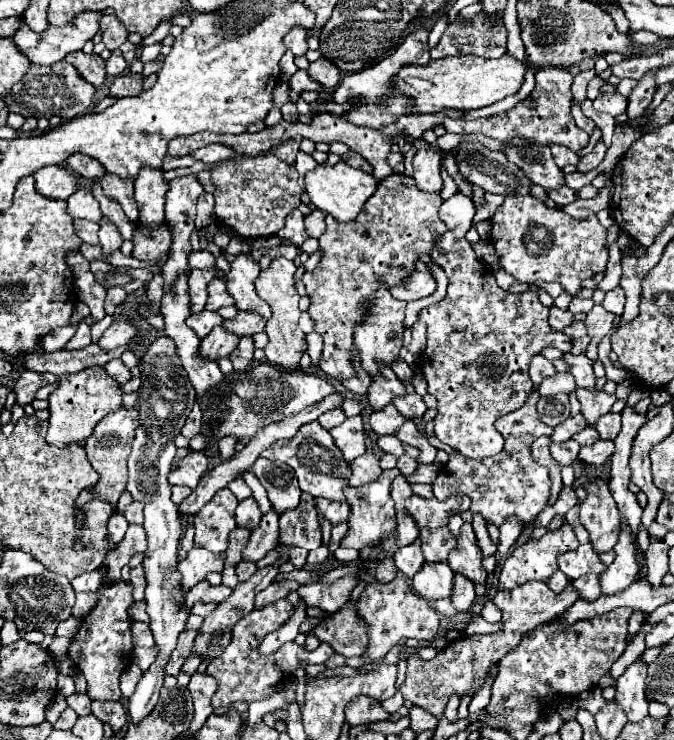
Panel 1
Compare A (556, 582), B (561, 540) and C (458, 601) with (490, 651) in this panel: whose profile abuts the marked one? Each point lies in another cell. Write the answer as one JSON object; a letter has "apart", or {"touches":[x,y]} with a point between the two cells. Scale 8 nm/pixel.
{"A":{"touches":[555,591]},"B":{"touches":[522,583]},"C":"apart"}

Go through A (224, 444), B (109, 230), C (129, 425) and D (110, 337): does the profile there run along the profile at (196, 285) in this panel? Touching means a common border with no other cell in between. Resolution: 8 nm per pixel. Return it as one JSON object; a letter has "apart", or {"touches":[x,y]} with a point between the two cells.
{"A":"apart","B":"apart","C":"apart","D":"apart"}

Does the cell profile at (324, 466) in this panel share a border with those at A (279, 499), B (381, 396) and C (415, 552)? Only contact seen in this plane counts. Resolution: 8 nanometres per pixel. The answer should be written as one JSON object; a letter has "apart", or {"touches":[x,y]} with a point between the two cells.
{"A":{"touches":[289,466]},"B":"apart","C":"apart"}

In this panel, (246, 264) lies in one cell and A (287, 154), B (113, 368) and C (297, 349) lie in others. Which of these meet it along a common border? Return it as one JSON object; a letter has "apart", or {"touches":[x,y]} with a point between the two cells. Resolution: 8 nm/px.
{"A":"apart","B":"apart","C":{"touches":[261,297]}}

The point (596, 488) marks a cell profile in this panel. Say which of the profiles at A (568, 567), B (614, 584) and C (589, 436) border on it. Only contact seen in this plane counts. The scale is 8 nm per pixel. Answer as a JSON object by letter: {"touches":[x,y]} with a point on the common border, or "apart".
{"A":{"touches":[594,548]},"B":{"touches":[618,536]},"C":"apart"}

